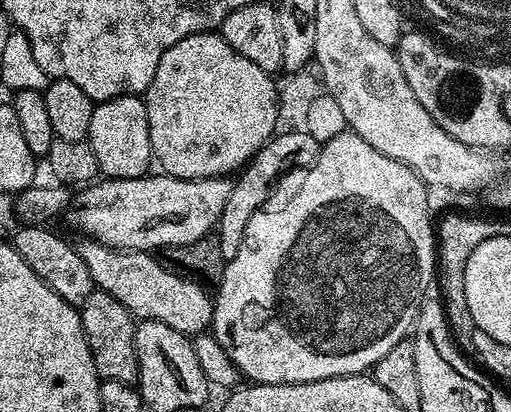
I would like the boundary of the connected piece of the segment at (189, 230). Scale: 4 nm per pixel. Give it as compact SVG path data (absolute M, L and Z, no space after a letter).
M163 172L154 174L143 178L110 178L91 183L78 196L77 228L86 233L83 235L118 250L145 252L156 252L166 246L181 246L209 237L217 229L222 208L226 208L233 179L228 176L175 178Z

